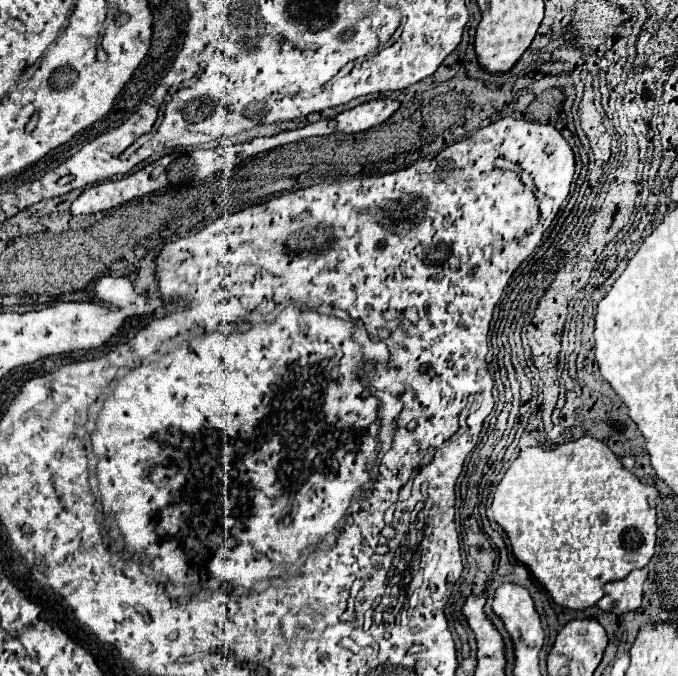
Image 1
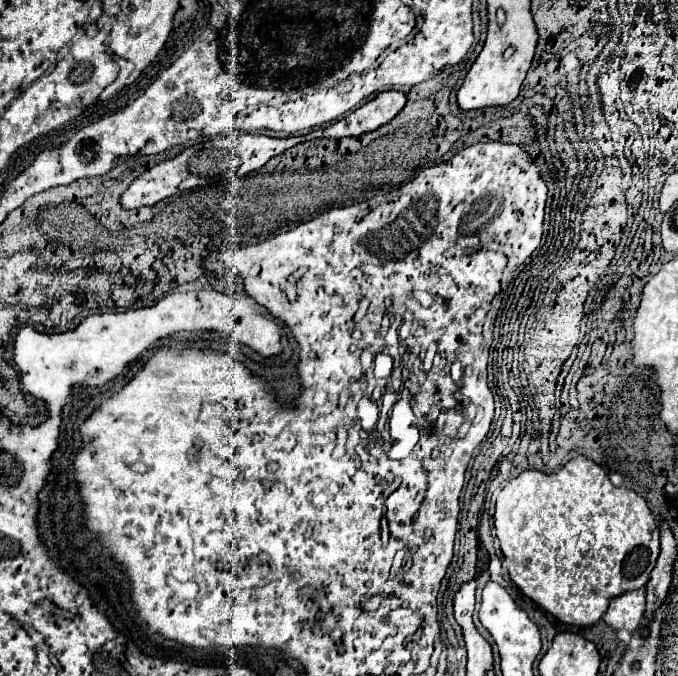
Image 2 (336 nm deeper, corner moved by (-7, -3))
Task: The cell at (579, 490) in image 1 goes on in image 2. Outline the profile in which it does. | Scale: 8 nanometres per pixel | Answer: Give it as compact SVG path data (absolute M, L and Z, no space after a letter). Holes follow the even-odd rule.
M584 455L570 459L558 473L528 469L512 479L498 495L494 527L510 579L526 597L566 625L594 625L608 609L608 599L644 587L660 553L658 519L646 499L632 489L612 485L606 471Z

